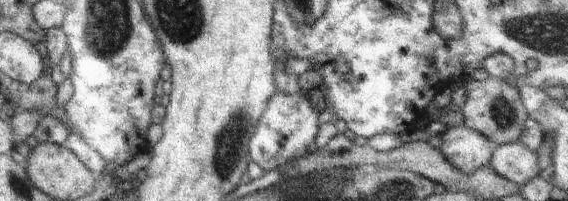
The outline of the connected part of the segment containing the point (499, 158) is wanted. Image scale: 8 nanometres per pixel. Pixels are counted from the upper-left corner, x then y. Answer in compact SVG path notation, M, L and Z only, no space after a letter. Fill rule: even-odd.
M523 143L496 146L491 155L490 167L499 176L522 185L530 182L539 172L539 158Z

